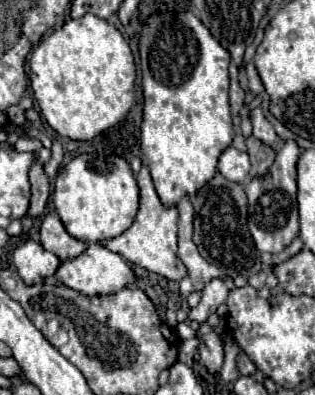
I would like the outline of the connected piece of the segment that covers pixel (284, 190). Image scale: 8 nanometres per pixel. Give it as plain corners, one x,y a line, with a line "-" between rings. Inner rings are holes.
287,140
275,156
275,162
267,170
263,178
251,178
243,186
249,210
247,210
247,226
251,230
253,242
259,252
279,254
283,248
291,244
291,240
299,234
299,220
297,220
297,172
295,164
299,158
299,146
295,140

